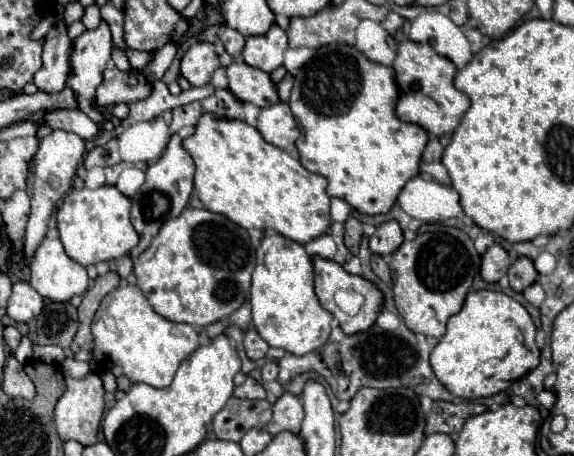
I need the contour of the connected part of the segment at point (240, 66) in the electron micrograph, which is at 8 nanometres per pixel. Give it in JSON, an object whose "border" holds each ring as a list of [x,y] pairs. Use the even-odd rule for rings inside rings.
{"border":[[[231,62],[227,66],[229,92],[233,92],[243,102],[253,102],[259,108],[279,102],[277,88],[267,72],[253,68],[245,62]]]}

